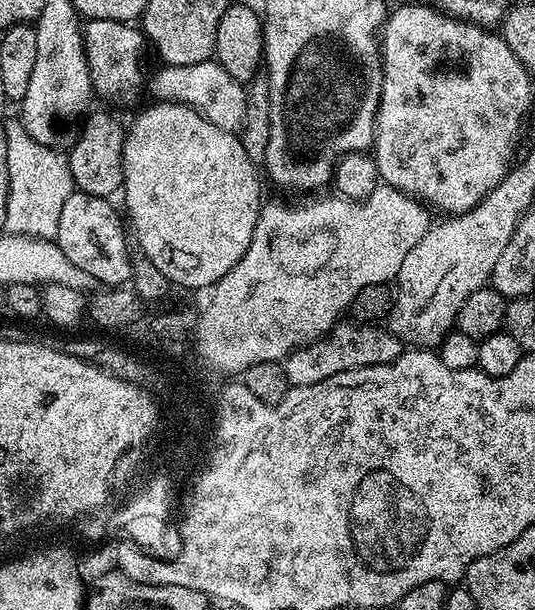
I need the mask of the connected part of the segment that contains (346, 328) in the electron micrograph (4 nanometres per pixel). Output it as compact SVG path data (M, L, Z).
M357 322L346 323L335 324L319 340L313 340L306 348L297 348L286 357L284 361L286 377L293 387L312 386L316 382L324 382L324 378L332 378L341 372L387 364L402 355L404 345L390 332L389 327Z

